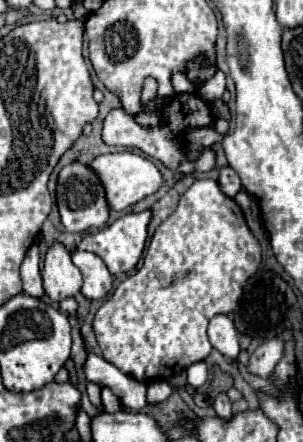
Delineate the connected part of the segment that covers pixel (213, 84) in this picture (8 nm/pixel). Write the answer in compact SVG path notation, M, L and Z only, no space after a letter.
M217 70L217 72L213 74L213 78L207 80L197 92L199 92L199 96L203 96L203 98L209 100L209 102L221 98L223 92L225 92L225 74L223 74L223 70Z

